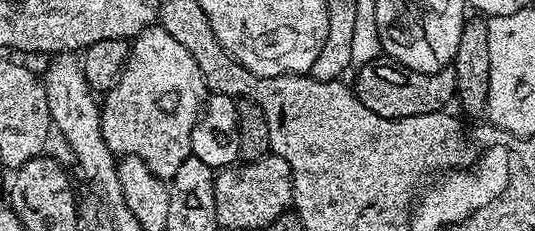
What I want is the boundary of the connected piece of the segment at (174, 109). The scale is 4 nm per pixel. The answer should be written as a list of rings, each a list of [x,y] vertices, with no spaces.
[[[150,26],[136,37],[132,41],[129,49],[129,61],[125,64],[123,74],[119,78],[119,82],[113,88],[108,89],[106,100],[103,100],[103,111],[101,113],[102,118],[102,132],[106,139],[107,144],[110,146],[110,150],[114,154],[120,154],[124,156],[138,156],[148,164],[150,170],[152,170],[160,178],[172,178],[174,174],[179,170],[179,166],[183,166],[183,162],[190,156],[193,151],[191,146],[191,138],[189,137],[193,133],[193,128],[197,125],[197,117],[201,115],[205,101],[207,99],[207,89],[205,87],[205,76],[199,68],[199,62],[195,62],[195,58],[191,54],[191,50],[187,50],[186,46],[181,45],[175,40],[175,38],[167,32],[162,26]]]

